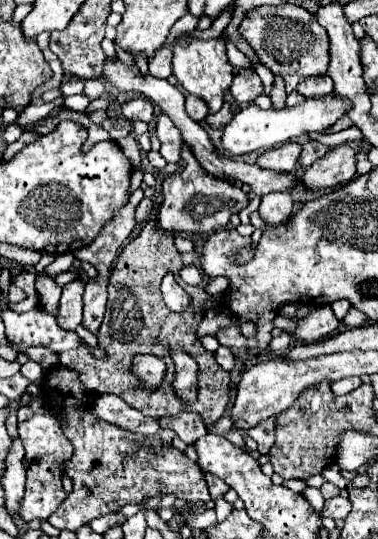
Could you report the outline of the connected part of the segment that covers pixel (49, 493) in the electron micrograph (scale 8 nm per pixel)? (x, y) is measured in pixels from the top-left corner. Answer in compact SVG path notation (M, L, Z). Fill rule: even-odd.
M52 413L32 415L28 421L24 421L18 427L18 433L22 445L26 449L26 459L30 459L30 467L26 471L26 497L22 499L20 517L30 523L32 519L48 519L60 504L66 499L63 491L61 465L62 461L68 461L74 453L70 441L60 431L60 421Z

